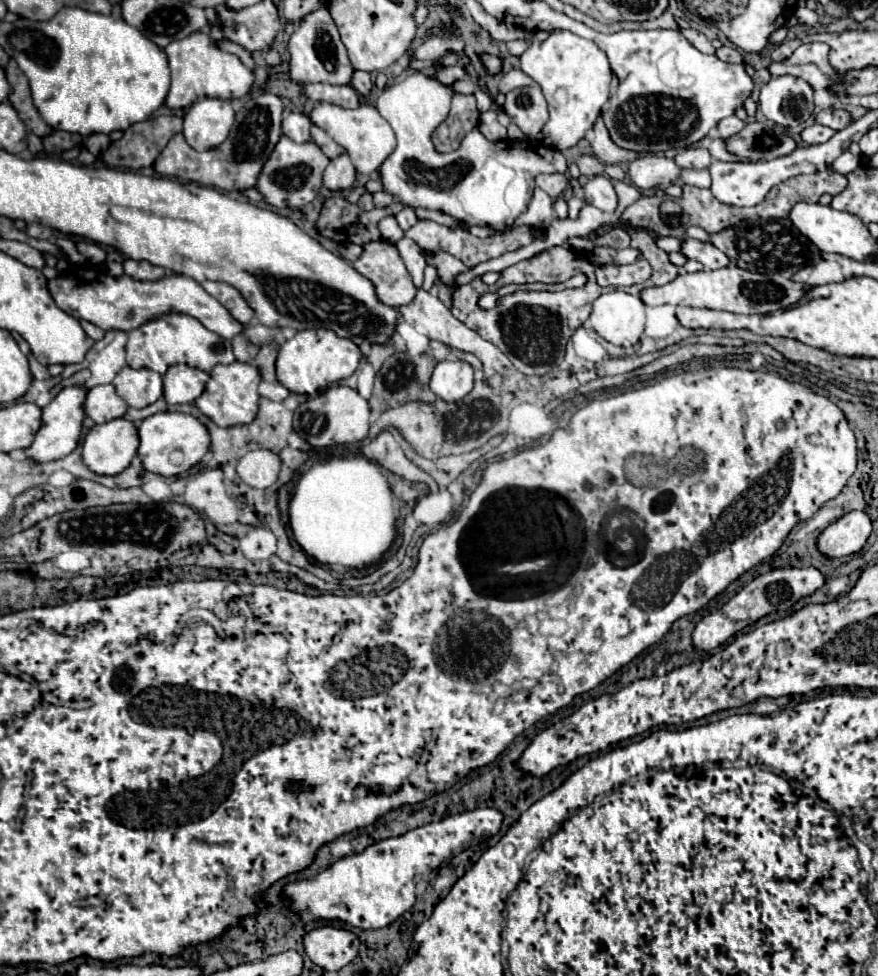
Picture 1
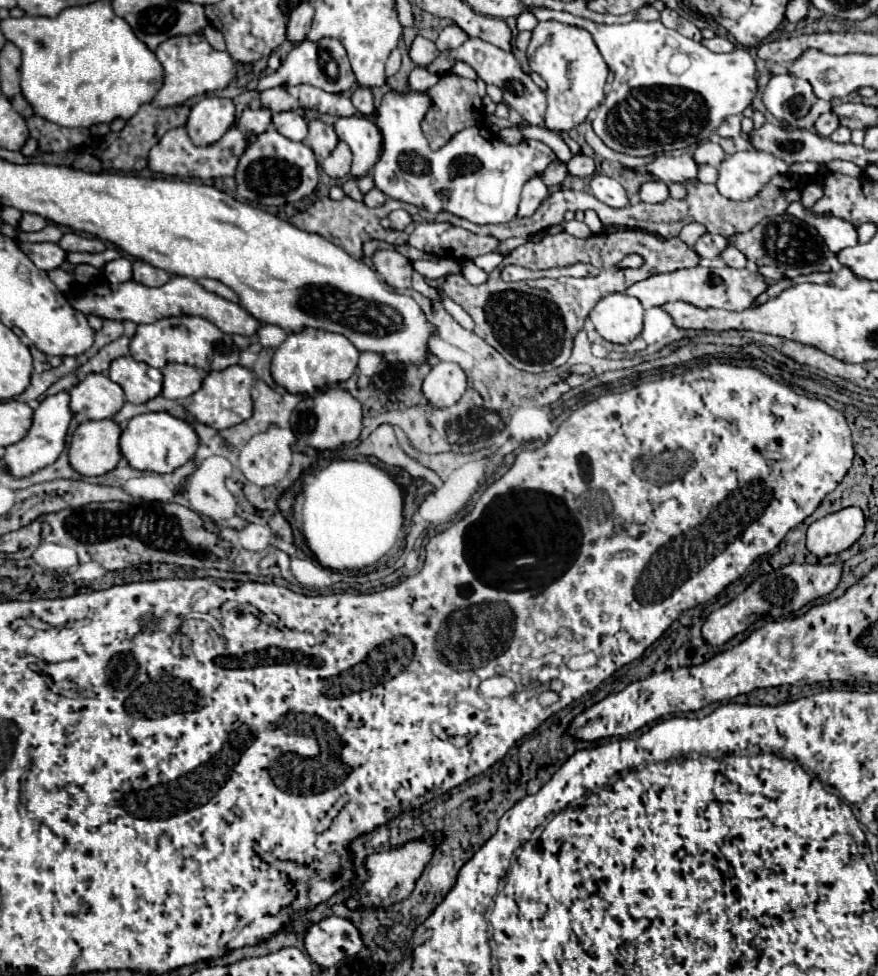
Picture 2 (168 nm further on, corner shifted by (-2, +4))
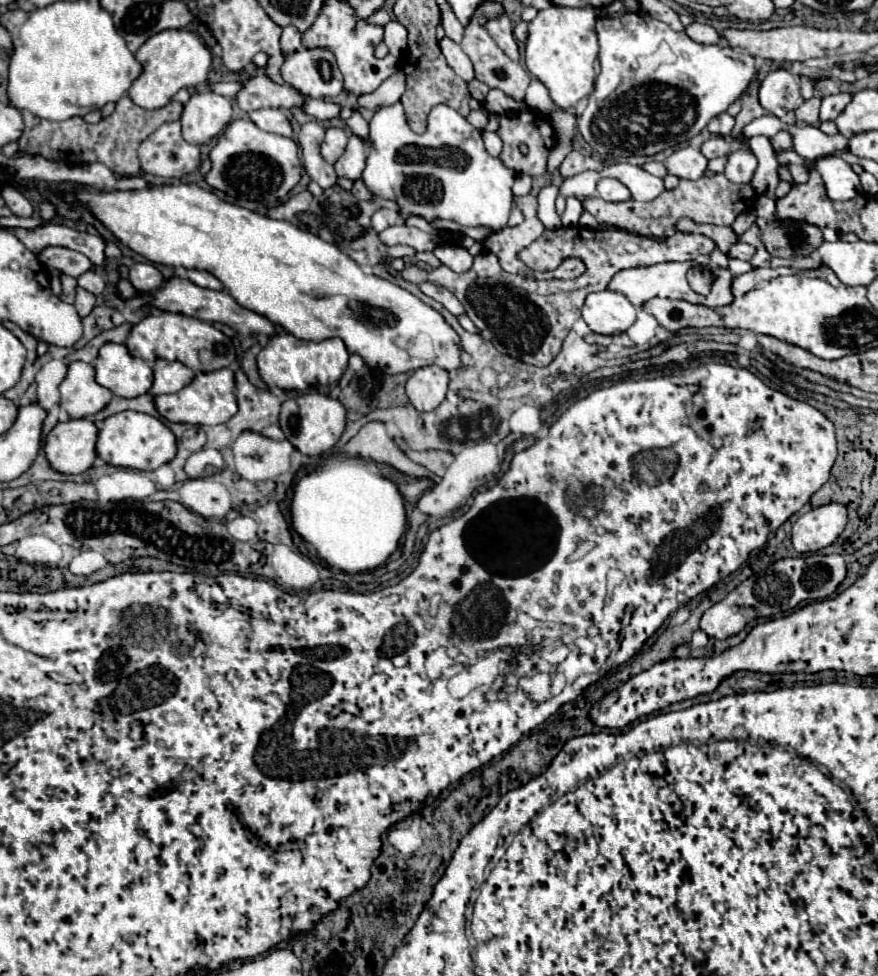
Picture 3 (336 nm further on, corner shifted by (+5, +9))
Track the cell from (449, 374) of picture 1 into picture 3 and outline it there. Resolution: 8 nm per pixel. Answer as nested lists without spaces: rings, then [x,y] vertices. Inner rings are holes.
[[[436,365],[412,371],[410,379],[406,381],[406,395],[420,413],[434,411],[444,401],[446,389],[448,389],[448,371]]]

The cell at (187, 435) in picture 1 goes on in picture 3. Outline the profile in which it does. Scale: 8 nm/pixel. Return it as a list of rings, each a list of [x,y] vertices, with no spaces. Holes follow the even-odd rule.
[[[116,413],[114,417],[106,417],[102,421],[102,427],[98,431],[98,441],[96,441],[96,455],[112,465],[112,467],[128,467],[136,471],[148,471],[148,469],[158,469],[160,465],[168,463],[176,455],[176,437],[172,431],[156,417],[146,415],[146,413]]]

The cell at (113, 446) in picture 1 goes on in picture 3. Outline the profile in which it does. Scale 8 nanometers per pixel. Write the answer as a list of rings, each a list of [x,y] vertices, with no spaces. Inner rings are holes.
[[[70,419],[66,423],[58,423],[44,439],[44,453],[50,463],[50,467],[58,473],[72,475],[72,473],[84,473],[86,469],[92,467],[96,459],[96,439],[98,439],[98,429],[92,421],[88,419]]]

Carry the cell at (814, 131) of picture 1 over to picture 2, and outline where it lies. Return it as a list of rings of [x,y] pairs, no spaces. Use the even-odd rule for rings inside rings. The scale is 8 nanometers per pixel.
[[[833,112],[821,114],[819,120],[815,122],[815,130],[817,130],[817,134],[821,134],[821,136],[825,136],[825,138],[829,138],[837,128],[839,128],[839,120],[837,120],[837,116],[835,116]]]

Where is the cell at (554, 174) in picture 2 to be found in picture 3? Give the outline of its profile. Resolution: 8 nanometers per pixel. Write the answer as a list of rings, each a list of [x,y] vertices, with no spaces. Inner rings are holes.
[[[556,109],[550,115],[550,123],[556,129],[556,137],[558,137],[558,145],[552,149],[550,157],[548,157],[548,171],[556,171],[560,167],[560,163],[564,161],[564,157],[572,151],[572,139],[576,135],[576,115],[564,109]]]

